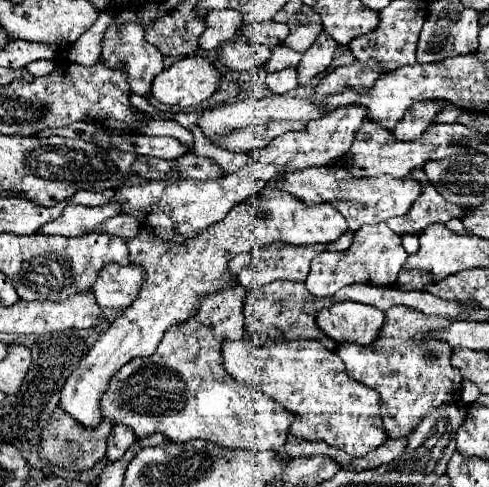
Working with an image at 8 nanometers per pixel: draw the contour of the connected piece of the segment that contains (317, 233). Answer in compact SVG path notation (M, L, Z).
M271 180L263 188L261 204L267 210L267 216L257 220L247 212L247 206L235 206L225 220L213 224L199 232L193 240L175 246L159 240L149 230L141 228L139 236L127 242L131 264L139 264L145 270L145 280L141 286L141 294L135 302L101 334L97 344L89 350L85 360L77 370L67 378L63 386L59 406L65 414L69 414L75 422L85 428L97 428L101 422L101 396L105 388L109 388L109 380L133 358L149 358L161 336L171 326L185 324L193 312L197 312L197 304L201 296L219 292L227 288L227 284L235 284L235 276L229 272L229 260L239 252L251 252L253 248L267 246L273 242L285 244L327 244L337 240L347 230L347 220L331 206L331 204L313 204L307 206L301 200L295 200L283 190L277 190Z

